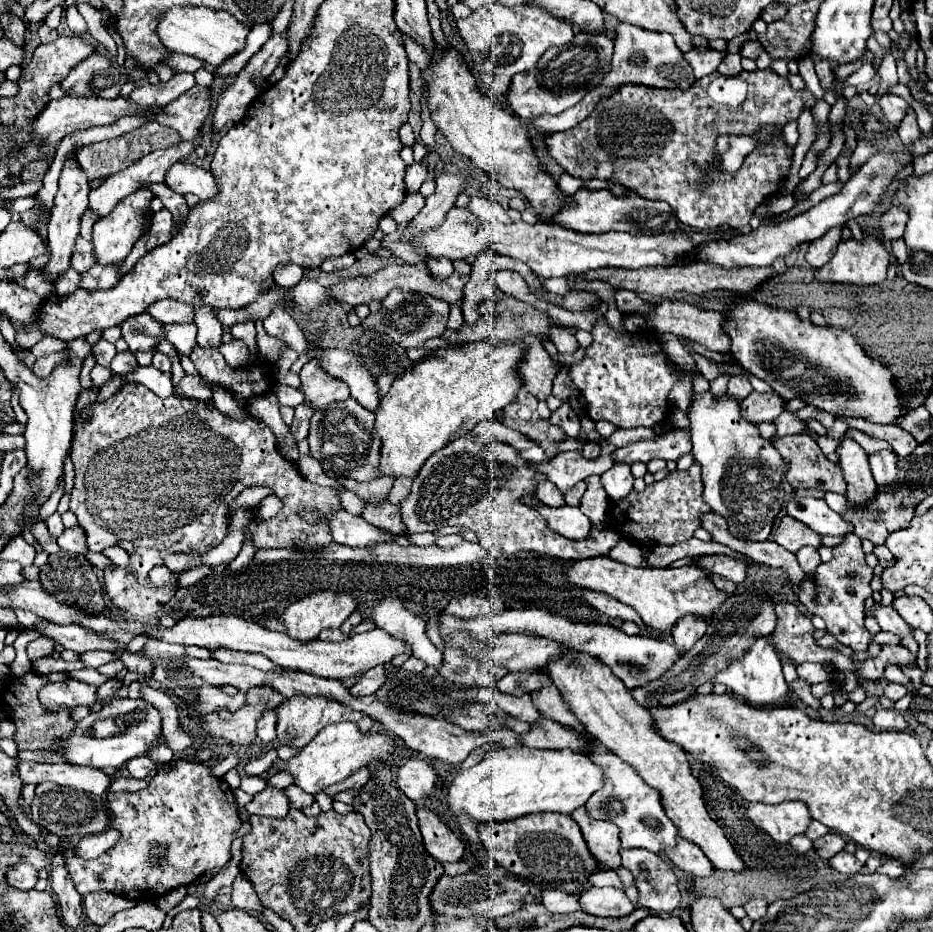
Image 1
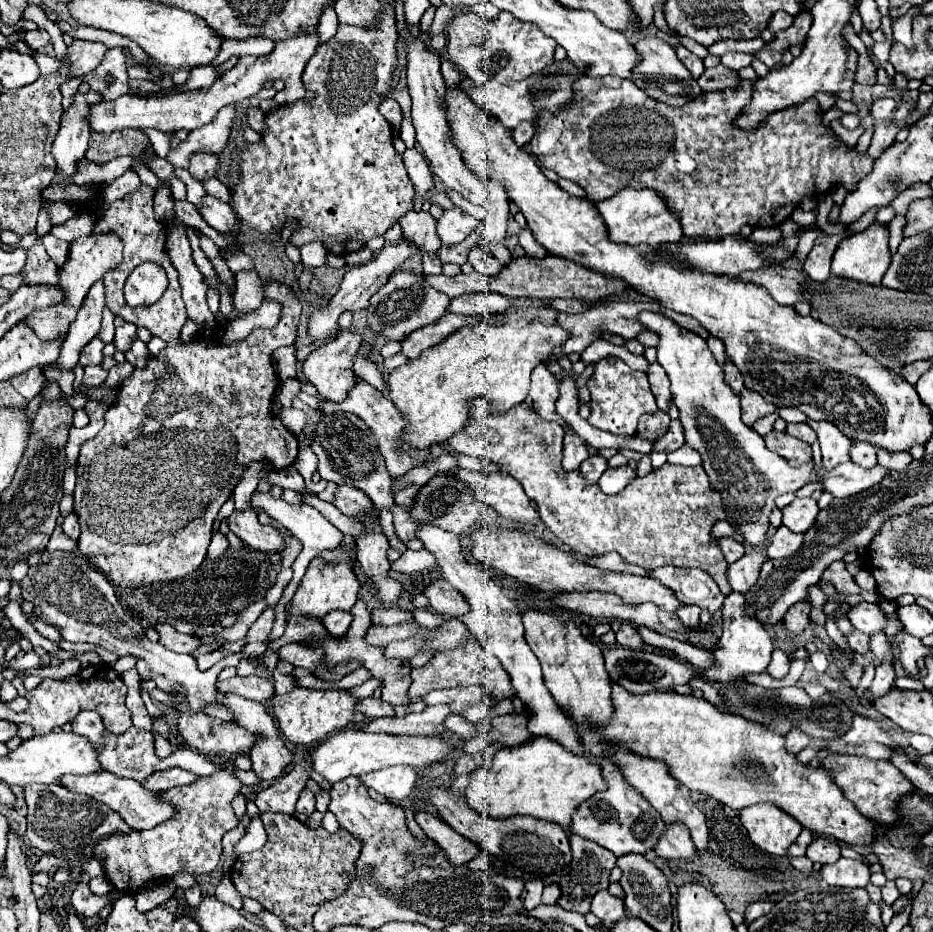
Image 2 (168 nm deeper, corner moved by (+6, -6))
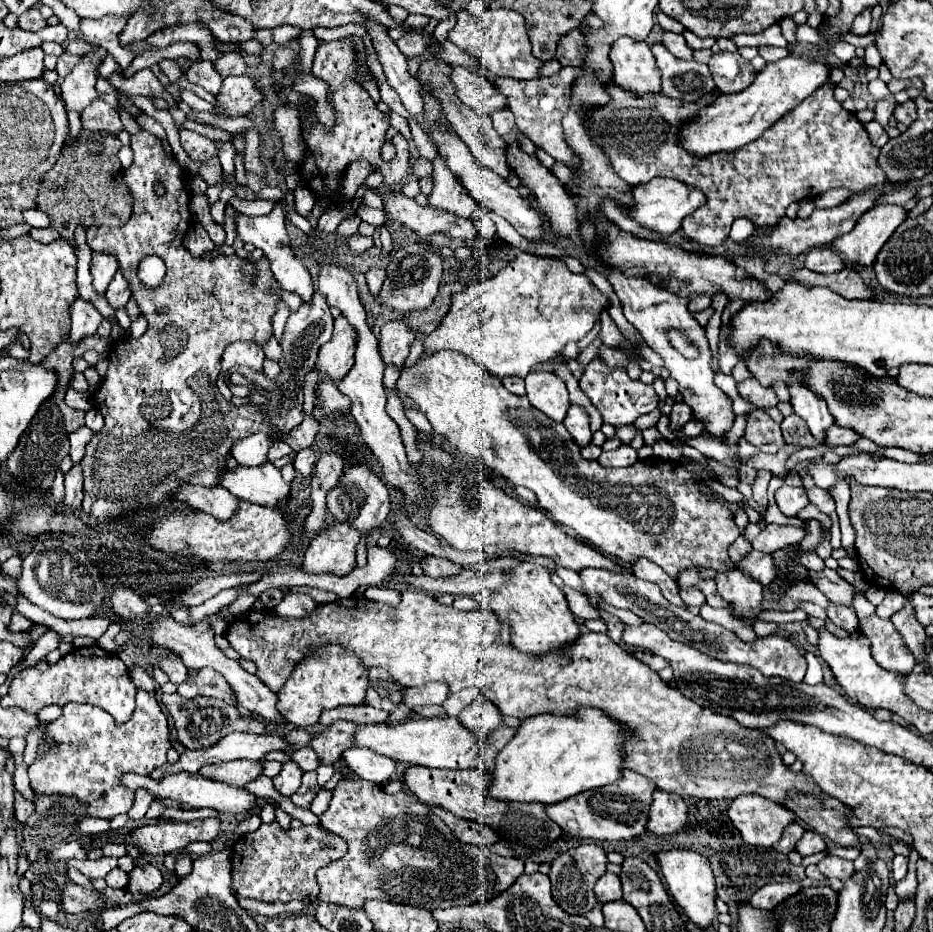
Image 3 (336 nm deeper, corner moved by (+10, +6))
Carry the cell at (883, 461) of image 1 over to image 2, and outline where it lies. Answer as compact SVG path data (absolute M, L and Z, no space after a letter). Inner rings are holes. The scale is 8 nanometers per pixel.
M856 441L850 449L850 457L854 463L862 465L864 469L874 469L876 465L876 451L872 445L866 445L864 441Z

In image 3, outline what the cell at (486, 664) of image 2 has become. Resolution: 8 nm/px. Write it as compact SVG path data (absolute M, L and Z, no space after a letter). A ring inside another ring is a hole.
M406 589L400 593L400 603L396 607L352 595L334 603L318 605L310 615L300 619L278 617L272 609L250 609L234 617L234 621L226 627L224 637L228 639L230 647L256 663L256 675L274 693L282 689L286 677L302 655L310 653L312 647L336 643L360 655L366 667L384 667L400 687L418 687L426 685L428 681L446 681L450 693L466 687L478 687L480 693L486 695L502 715L516 719L528 719L540 713L574 713L580 705L594 705L606 715L632 725L638 735L638 741L630 741L626 745L624 767L654 781L658 789L676 793L680 797L690 795L698 799L734 799L744 793L754 793L782 803L790 791L820 793L810 777L792 773L782 763L774 741L768 735L758 729L746 729L732 717L712 713L710 709L686 699L676 687L668 687L656 671L626 653L606 633L584 633L578 637L578 641L572 641L558 653L534 657L514 649L514 645L502 645L502 641L498 643L498 617L490 609L480 607L474 611L458 611L452 605L438 603L424 591Z

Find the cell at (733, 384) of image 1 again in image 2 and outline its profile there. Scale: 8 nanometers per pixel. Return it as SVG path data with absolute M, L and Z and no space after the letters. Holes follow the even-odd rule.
M726 361L726 365L724 365L724 381L732 387L732 391L734 391L736 395L740 395L740 391L744 389L742 373L738 371L738 367L736 367L732 361Z

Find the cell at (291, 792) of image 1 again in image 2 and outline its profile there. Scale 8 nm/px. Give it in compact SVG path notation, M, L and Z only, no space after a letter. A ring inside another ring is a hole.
M302 789L300 793L300 799L296 803L296 811L298 813L306 813L306 815L312 815L316 809L314 809L314 793L308 791L308 789Z

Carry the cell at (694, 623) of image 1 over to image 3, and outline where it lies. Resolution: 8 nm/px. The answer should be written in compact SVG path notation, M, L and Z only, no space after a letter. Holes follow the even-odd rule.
M696 585L690 589L680 589L680 597L684 599L684 603L688 607L702 607L706 603L706 597L702 595L702 591Z

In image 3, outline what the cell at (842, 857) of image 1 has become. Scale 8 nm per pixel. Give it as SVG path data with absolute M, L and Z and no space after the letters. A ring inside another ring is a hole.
M826 855L820 863L818 869L828 877L828 879L848 879L854 873L854 865L852 861L846 861L842 857L834 857L834 855Z

